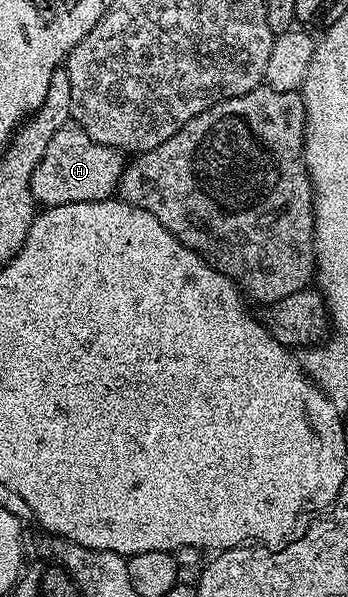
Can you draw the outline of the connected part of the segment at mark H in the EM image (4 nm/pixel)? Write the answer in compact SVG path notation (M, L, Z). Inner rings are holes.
M68 126L57 130L41 154L41 162L31 175L31 192L40 205L52 208L73 202L97 202L116 195L119 179L125 167L124 153L113 146L93 142L85 130Z

